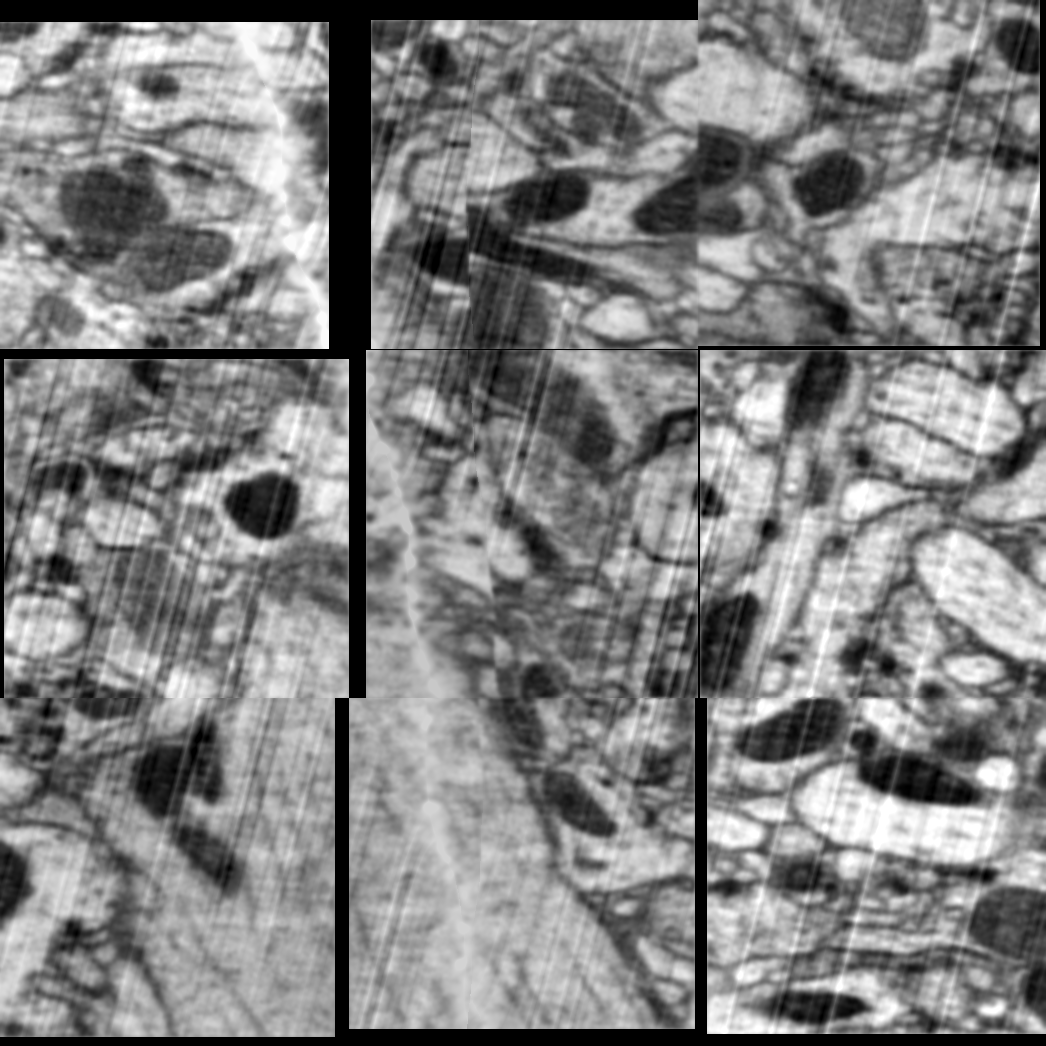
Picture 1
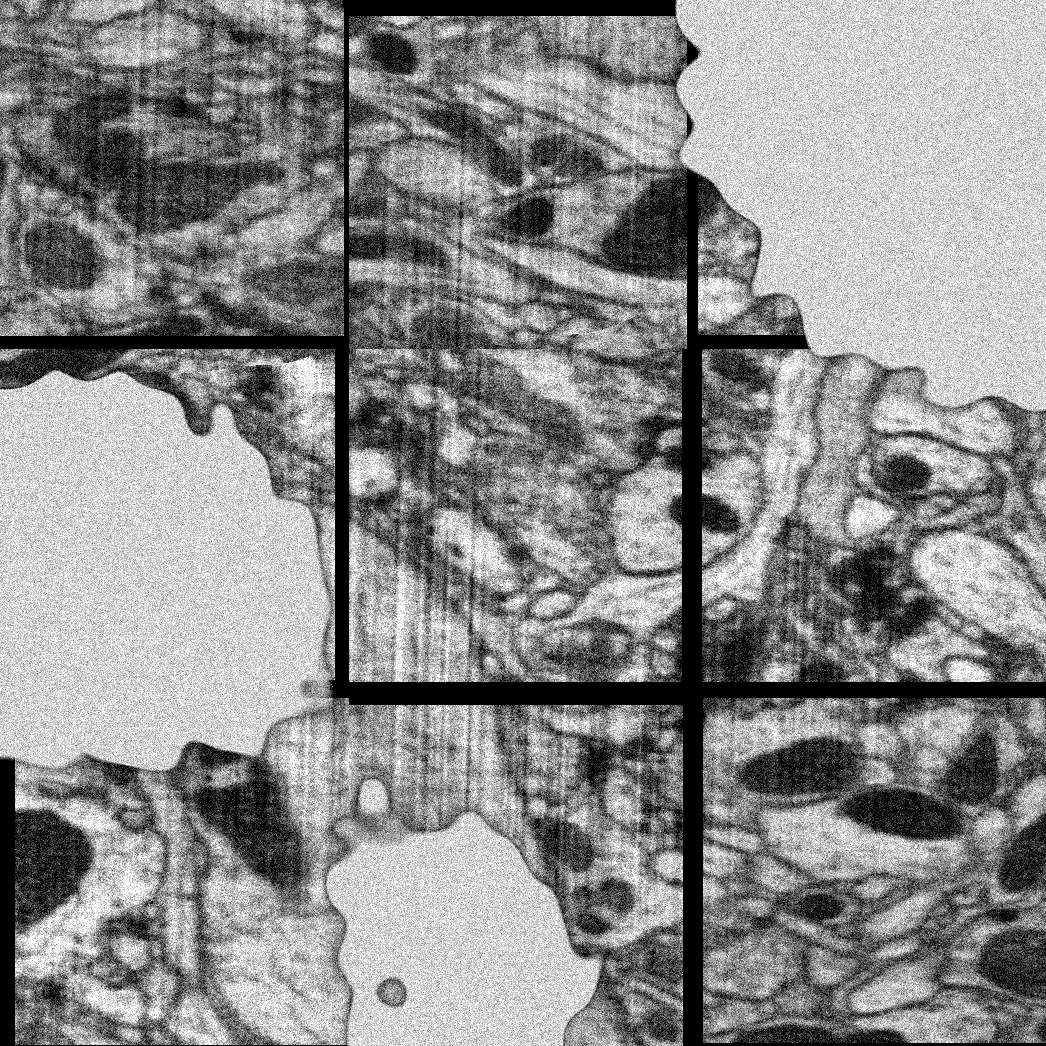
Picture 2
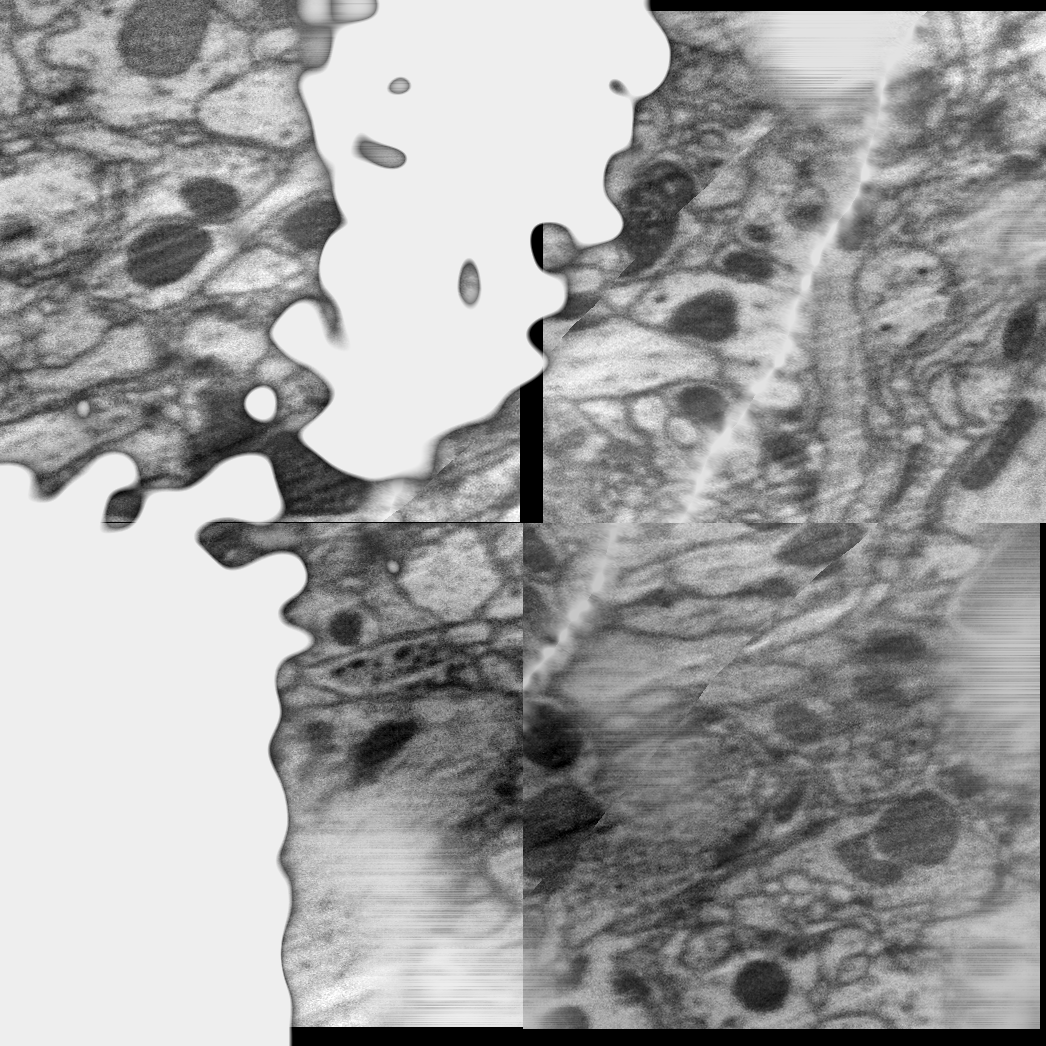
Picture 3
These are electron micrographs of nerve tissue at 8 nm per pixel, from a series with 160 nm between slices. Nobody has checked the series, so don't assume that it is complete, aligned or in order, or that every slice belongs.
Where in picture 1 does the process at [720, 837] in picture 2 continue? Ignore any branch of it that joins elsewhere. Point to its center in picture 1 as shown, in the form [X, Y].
[773, 811]

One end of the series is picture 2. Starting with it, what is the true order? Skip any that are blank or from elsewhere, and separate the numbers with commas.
2, 1, 3

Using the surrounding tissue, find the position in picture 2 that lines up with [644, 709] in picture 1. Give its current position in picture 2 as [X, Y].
[649, 760]

